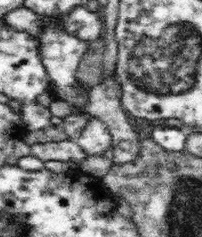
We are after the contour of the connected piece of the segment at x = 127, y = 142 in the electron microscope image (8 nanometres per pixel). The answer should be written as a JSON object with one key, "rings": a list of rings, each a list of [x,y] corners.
{"rings":[[[115,72],[88,92],[88,102],[79,110],[96,117],[111,133],[112,164],[127,164],[138,157],[139,135],[128,122],[122,109],[120,97],[122,90],[116,83]]]}

